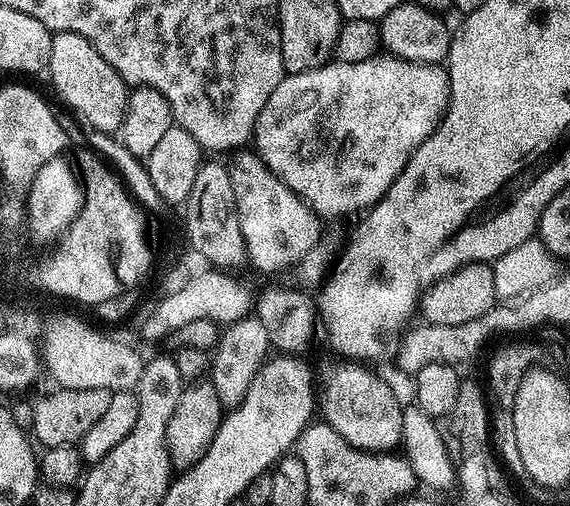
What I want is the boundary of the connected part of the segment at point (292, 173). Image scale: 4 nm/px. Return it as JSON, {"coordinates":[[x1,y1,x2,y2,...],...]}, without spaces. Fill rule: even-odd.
{"coordinates":[[379,55,372,59,364,59,364,63,340,63,331,60,318,69,309,69,303,73,292,73,283,76,280,87,272,91,272,99,264,103,264,111,254,124,254,135,252,138,253,148,256,150,262,162,276,174,282,182,289,187,307,205,318,214,319,218,346,217,349,213,361,214,363,211,376,204,379,199,392,187,392,183,400,175,400,171,406,166,406,161,432,135,432,131,442,122,442,115,446,106,450,104,450,75,442,65,421,65,404,61,399,57]]}

